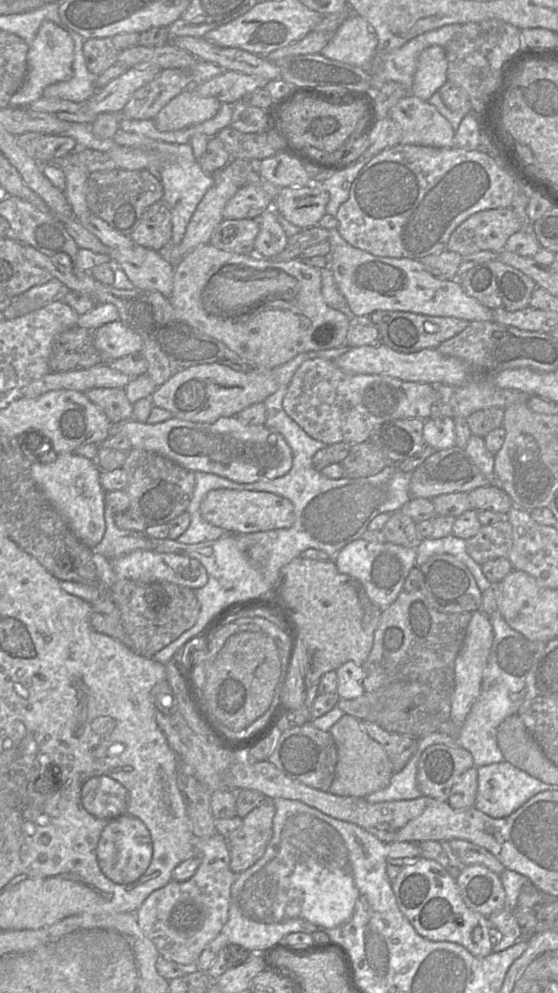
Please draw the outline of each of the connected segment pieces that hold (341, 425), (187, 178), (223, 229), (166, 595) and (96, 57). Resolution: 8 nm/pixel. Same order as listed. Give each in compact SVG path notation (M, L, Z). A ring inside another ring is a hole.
M314 358L304 361L294 373L283 399L283 408L284 411L312 438L322 441L326 445L331 445L338 442L345 442L353 445L367 441L371 432L387 421L408 418L419 418L426 420L430 416L431 408L435 401L436 390L435 387L429 383L403 381L395 377L379 374L350 374L341 370L332 360Z
M221 103L217 114L200 124L178 130L159 131L153 120L132 120L120 115L120 129L114 135L113 140L122 147L149 150L166 157L166 164L158 171L158 178L163 186L163 200L171 207L172 214L172 238L170 246L177 246L182 241L187 226L207 190L213 185L213 177L205 173L194 158L190 139L196 134L204 134L207 137L215 136L220 130L230 126L233 104Z
M225 219L213 232L209 243L226 252L251 255L259 231L257 219Z
M117 579L109 594L120 610L121 624L134 653L152 659L153 656L192 628L200 612L194 590L170 582L138 583Z
M111 37L89 38L83 43L83 54L88 70L97 76L117 62L120 51L113 45Z

